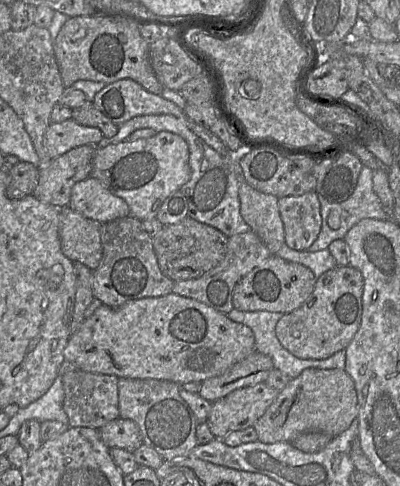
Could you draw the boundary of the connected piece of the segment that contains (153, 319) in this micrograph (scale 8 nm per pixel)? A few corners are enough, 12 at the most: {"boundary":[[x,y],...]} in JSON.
{"boundary":[[171,292],[102,304],[76,369],[182,385],[254,351],[250,327]]}

